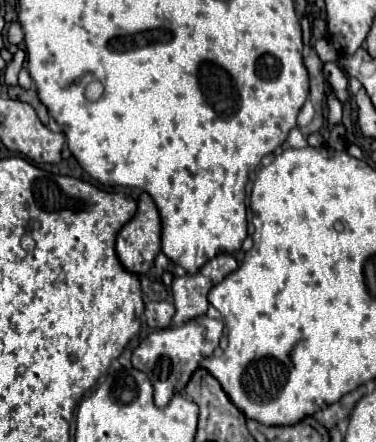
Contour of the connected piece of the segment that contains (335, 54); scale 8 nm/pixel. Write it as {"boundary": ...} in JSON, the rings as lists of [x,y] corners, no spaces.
{"boundary":[[[326,37],[316,40],[313,47],[323,63],[338,61],[340,58],[339,52]]]}

